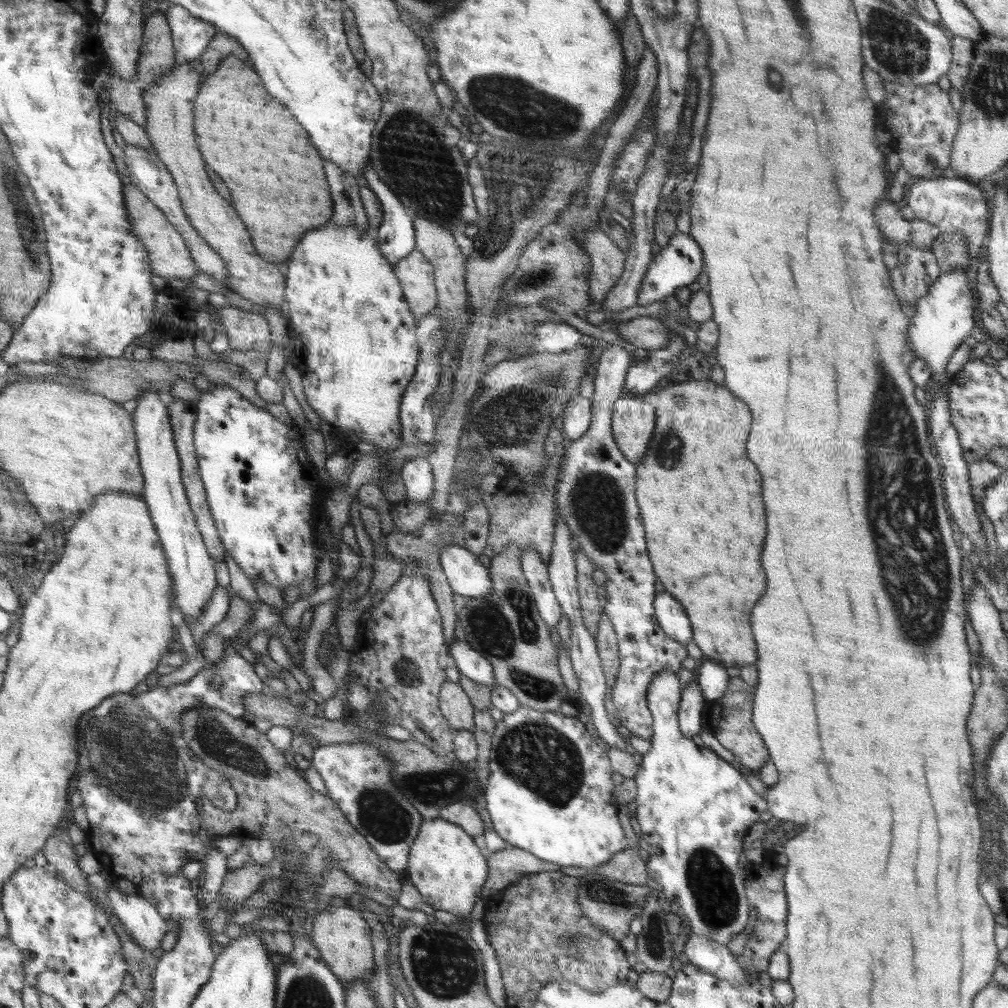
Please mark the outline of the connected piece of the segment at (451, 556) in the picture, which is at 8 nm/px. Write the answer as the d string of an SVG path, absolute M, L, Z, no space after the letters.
M444 546L439 556L439 567L451 589L465 598L483 597L492 590L489 569L480 563L478 555L462 546Z

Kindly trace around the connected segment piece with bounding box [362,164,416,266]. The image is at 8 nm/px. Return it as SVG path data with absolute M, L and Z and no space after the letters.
M372 164L364 168L362 184L377 194L384 208L384 222L375 230L377 243L386 261L391 266L396 266L402 258L406 258L415 249L416 231L404 205L384 183Z

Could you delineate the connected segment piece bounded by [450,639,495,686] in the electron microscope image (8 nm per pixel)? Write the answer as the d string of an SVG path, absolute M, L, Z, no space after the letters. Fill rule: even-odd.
M454 640L450 646L450 653L454 657L454 664L460 675L478 684L493 686L495 677L492 664L464 640Z

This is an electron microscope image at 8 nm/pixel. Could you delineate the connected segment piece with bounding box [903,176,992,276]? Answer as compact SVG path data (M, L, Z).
M942 176L934 179L913 179L907 185L903 204L914 211L916 218L937 226L940 234L951 232L964 236L969 248L968 265L964 272L966 276L969 275L969 267L978 261L980 246L986 241L989 233L989 218L992 211L991 204L976 183L962 178Z

